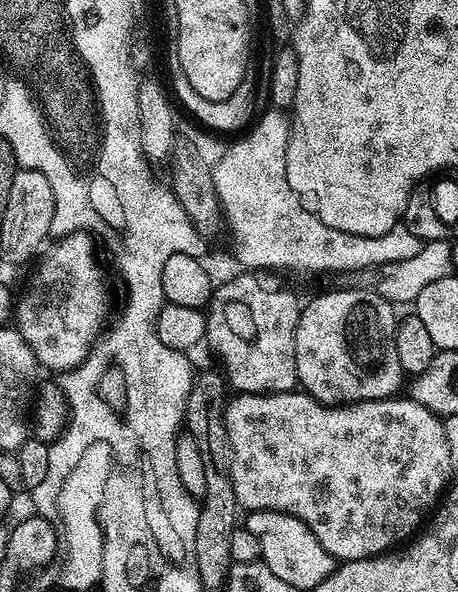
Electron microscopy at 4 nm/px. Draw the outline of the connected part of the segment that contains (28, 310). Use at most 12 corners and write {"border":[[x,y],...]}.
{"border":[[95,240],[37,260],[17,330],[54,373],[80,366],[108,323]]}

